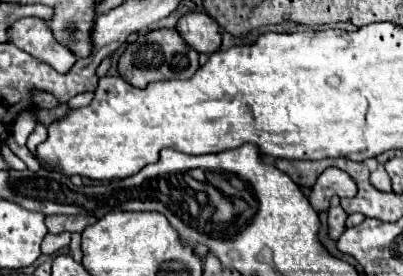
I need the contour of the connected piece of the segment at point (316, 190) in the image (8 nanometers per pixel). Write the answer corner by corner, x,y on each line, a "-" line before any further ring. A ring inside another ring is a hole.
329,168
317,178
317,184
309,194
309,204
313,206
313,210
317,210
317,214
321,214
329,208
329,200
333,196
353,198
355,194
357,194
357,186
353,186
349,174
337,168

